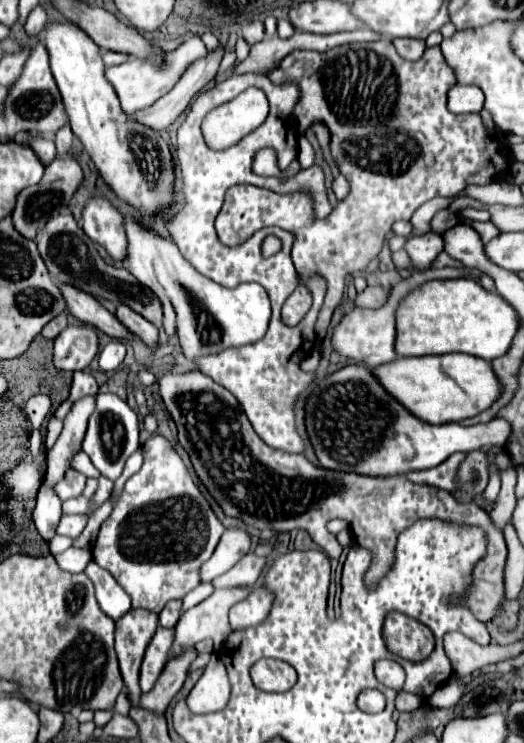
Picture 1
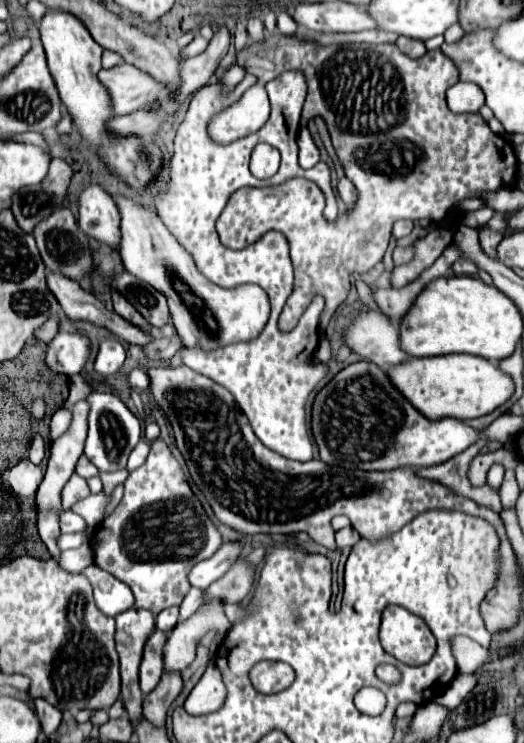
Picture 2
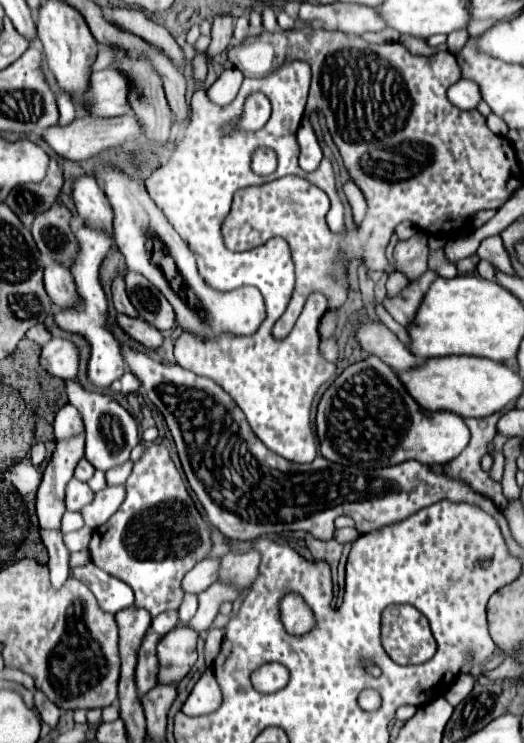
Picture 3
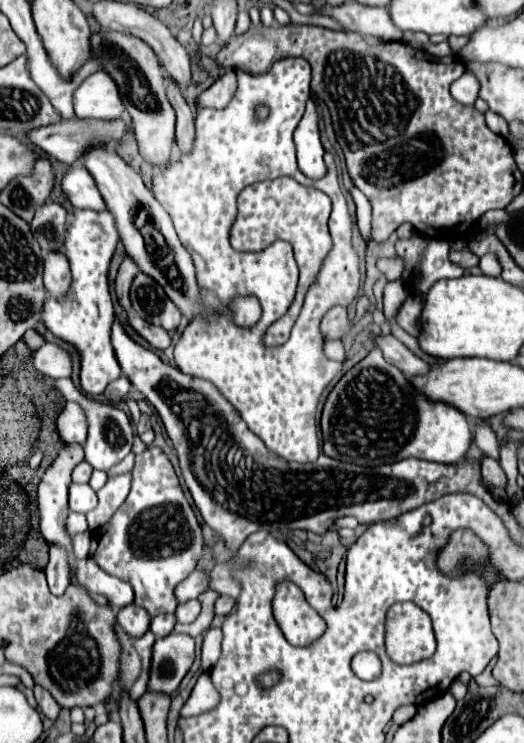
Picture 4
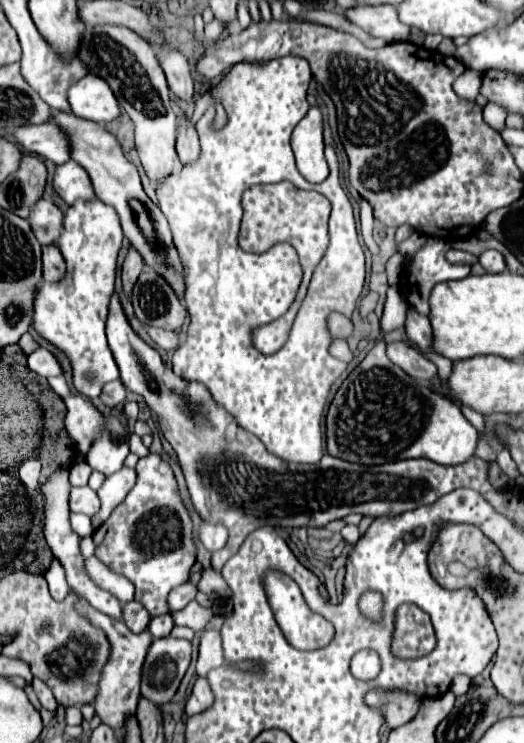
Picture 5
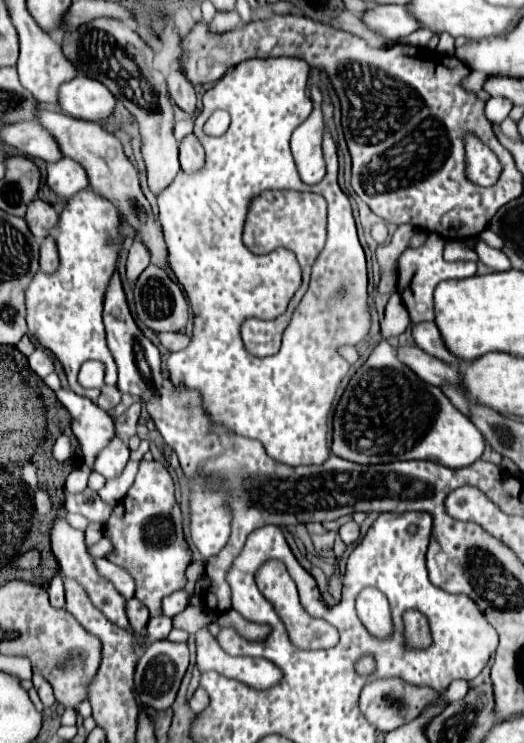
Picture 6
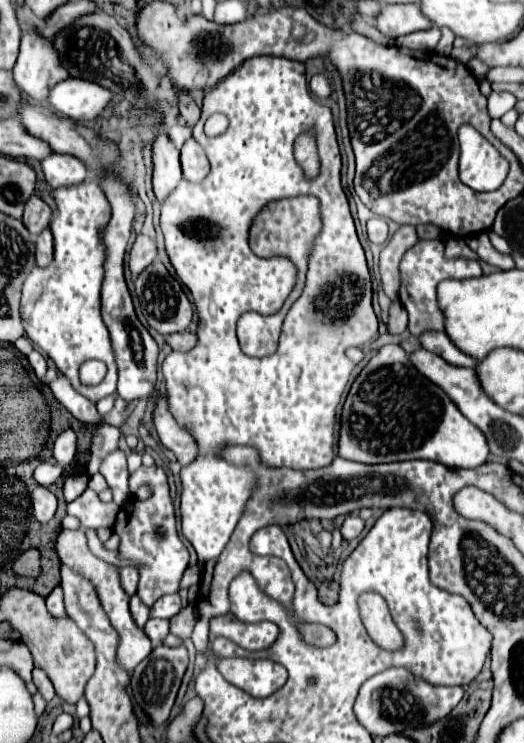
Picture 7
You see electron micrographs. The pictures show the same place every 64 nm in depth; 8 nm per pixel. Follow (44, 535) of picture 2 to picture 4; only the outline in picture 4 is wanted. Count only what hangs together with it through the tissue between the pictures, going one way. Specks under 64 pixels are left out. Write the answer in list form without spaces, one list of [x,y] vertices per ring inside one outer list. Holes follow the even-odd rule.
[[[50,546],[50,562],[44,568],[44,572],[48,578],[50,592],[54,596],[62,596],[70,586],[70,582],[68,582],[68,558],[60,548]]]

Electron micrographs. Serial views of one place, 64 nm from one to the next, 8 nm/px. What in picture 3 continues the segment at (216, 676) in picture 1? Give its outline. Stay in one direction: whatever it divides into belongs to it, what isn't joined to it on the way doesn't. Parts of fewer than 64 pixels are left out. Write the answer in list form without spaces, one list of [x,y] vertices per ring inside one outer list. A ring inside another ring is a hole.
[[[208,668],[202,674],[202,678],[196,682],[194,690],[190,692],[190,696],[188,696],[188,700],[184,704],[186,706],[182,708],[182,712],[190,714],[190,716],[214,712],[222,704],[222,692],[220,692],[220,686],[218,686],[218,682],[214,678],[212,668]],[[202,704],[204,704],[204,708],[202,708]]]

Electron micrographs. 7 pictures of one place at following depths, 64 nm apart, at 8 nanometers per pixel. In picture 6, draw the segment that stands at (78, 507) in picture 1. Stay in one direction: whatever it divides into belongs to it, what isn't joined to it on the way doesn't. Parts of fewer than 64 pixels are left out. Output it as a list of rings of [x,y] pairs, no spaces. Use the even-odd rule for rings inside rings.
[[[130,460],[130,464],[124,468],[124,472],[122,472],[120,478],[114,478],[114,480],[106,482],[104,488],[98,490],[100,498],[102,498],[106,504],[117,504],[127,494],[128,488],[132,486],[136,472],[138,472],[138,462]]]

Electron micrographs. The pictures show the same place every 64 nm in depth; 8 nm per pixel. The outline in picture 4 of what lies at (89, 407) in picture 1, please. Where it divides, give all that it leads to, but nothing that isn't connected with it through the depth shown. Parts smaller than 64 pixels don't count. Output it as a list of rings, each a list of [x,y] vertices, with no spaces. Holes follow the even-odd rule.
[[[66,444],[66,448],[58,454],[58,458],[54,460],[54,464],[46,470],[46,474],[42,476],[40,484],[38,484],[38,502],[40,502],[40,532],[42,536],[46,538],[48,544],[54,544],[54,546],[62,546],[66,552],[68,552],[68,564],[70,564],[70,584],[72,586],[78,586],[78,588],[84,588],[84,584],[80,584],[76,580],[76,554],[72,550],[72,536],[68,534],[66,530],[66,518],[68,518],[68,486],[70,486],[70,474],[72,474],[72,468],[76,464],[80,464],[84,460],[84,450],[82,446],[78,444]]]

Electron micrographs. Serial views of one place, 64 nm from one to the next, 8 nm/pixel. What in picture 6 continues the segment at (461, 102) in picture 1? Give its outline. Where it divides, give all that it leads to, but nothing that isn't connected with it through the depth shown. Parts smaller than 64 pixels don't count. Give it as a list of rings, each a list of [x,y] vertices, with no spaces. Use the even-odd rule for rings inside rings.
[[[472,70],[470,76],[464,80],[464,88],[472,90],[472,92],[478,92],[478,90],[484,86],[486,80],[488,80],[488,74],[486,74],[486,72],[476,72],[476,70]]]

